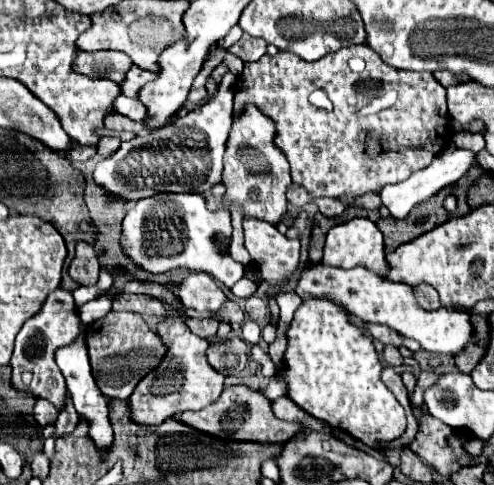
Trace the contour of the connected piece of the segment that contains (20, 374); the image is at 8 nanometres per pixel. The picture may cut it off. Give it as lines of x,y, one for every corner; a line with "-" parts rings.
57,287
47,295
43,307
23,323
21,331
17,333
15,339
15,351
11,357
11,367
13,375
11,381
19,391
27,391
33,397
43,397
55,403
55,407
61,411
63,407
63,397
65,397
65,379
55,363
55,351
59,347
65,347
67,343
75,341
79,337
81,329
81,319
79,311
75,311
75,299
71,299
71,291

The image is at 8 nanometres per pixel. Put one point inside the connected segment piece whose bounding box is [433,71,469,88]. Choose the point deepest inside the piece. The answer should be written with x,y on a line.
446,79

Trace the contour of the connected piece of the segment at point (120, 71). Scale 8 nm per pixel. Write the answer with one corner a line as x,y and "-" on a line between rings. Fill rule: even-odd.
79,51
73,67
75,71
89,77
105,77
123,83
123,77
133,67
133,63
127,55
119,51
95,51
95,53

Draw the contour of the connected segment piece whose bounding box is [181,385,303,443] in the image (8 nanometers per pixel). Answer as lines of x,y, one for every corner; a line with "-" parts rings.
247,385
225,387
215,403
199,411
185,411
181,415
181,421
219,439
239,439
239,441
259,441
259,443
285,443
287,439
303,431
303,423
287,423
271,415
271,401
263,393
253,391

